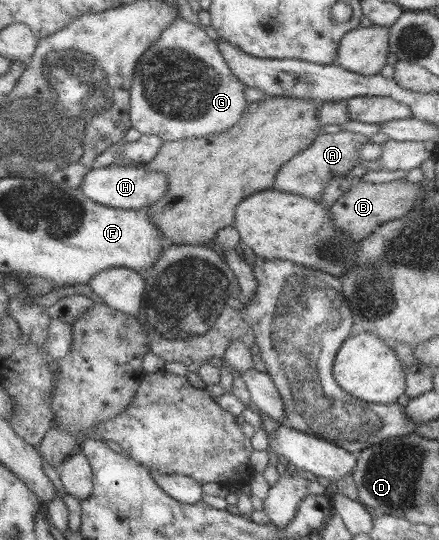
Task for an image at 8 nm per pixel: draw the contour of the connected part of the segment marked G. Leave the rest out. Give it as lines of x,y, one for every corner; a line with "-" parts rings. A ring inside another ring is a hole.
181,17
171,20
169,26
161,31
155,44
151,44
149,49
141,54
135,68
133,68
133,76
131,76
131,88
129,88
129,121
130,127
139,131
141,135
153,135
157,136
161,142
172,142
182,139
201,139
202,136
209,136
211,134
215,135
224,132
226,129
232,128
241,118
242,113
245,111
245,106
248,102
245,99
246,86
235,78
235,75
231,73
225,59
221,57
219,49
217,49
217,43
213,41
203,29
191,22
185,21

